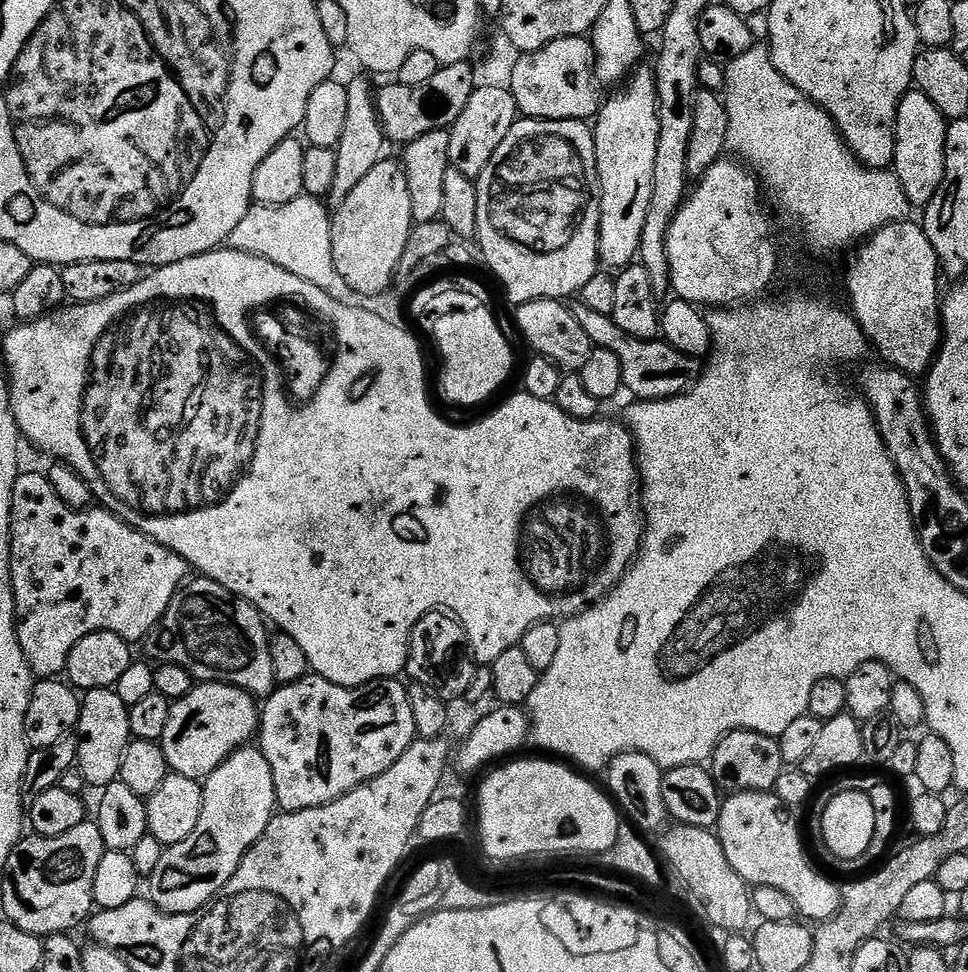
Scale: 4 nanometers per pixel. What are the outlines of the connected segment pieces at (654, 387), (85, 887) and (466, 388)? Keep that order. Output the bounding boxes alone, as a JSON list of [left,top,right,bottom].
[[572,302,702,401],[4,822,106,937],[434,310,512,408]]

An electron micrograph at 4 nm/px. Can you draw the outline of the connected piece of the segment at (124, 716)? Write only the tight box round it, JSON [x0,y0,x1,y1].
[74,688,132,790]

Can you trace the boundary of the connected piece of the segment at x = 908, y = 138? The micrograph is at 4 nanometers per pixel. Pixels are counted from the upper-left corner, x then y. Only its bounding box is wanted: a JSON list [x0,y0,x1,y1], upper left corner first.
[894,90,949,210]

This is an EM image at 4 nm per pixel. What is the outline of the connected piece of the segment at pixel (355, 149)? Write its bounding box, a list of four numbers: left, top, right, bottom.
[330,74,386,205]

